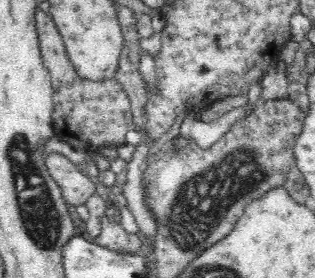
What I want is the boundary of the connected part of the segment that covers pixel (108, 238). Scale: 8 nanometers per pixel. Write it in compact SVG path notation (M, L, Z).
M105 214L100 217L100 233L95 238L97 244L110 249L138 252L142 245L141 239L139 233L128 233L122 224L114 221L110 215Z

